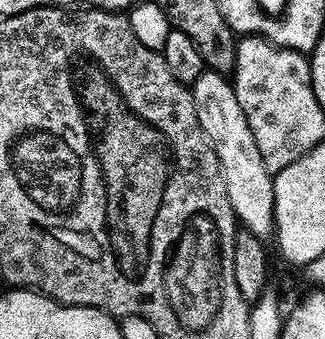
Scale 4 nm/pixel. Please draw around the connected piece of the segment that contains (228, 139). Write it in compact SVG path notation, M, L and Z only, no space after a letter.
M205 69L191 87L194 108L198 112L198 124L212 142L214 152L220 161L220 171L226 180L226 192L234 208L239 225L254 232L258 237L267 239L273 233L274 220L274 174L263 164L262 153L254 142L254 135L243 115L242 107L235 98L235 88L223 74L216 70Z

